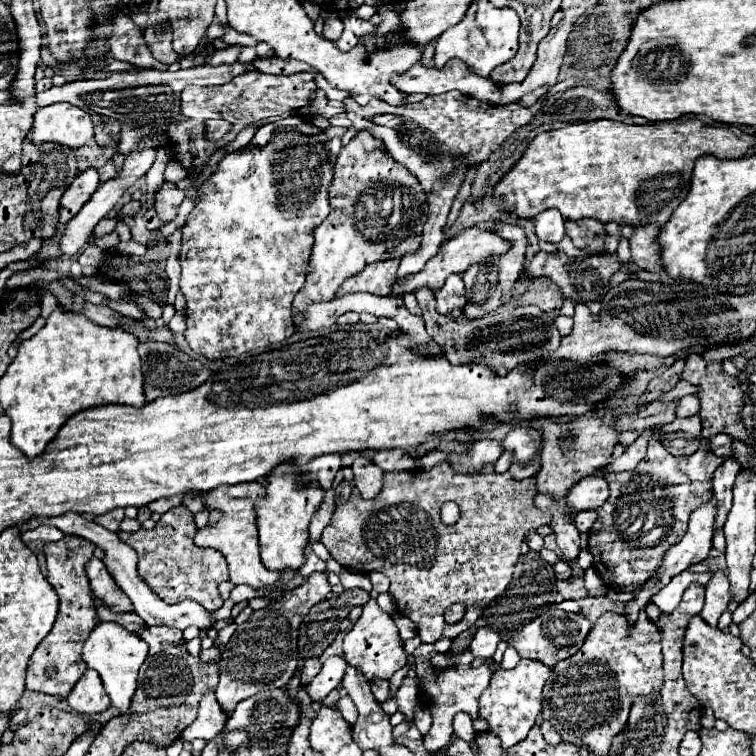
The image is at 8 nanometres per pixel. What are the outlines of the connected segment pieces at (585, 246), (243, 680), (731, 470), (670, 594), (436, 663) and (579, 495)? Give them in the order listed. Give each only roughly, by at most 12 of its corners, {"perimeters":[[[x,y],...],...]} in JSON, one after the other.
{"perimeters":[[[567,220],[565,232],[579,250],[605,248],[603,222]],[[313,572],[237,626],[221,652],[217,702],[227,716],[287,686],[299,624],[331,592]],[[725,458],[713,474],[717,498],[715,530],[731,508],[731,488],[741,470],[737,458]],[[681,572],[651,600],[673,612],[691,582],[705,586],[711,574]],[[413,652],[419,696],[433,716],[423,738],[429,752],[453,736],[457,712],[478,717],[479,696],[497,664],[439,654]],[[581,478],[567,502],[573,512],[595,510],[607,498],[605,478]]]}

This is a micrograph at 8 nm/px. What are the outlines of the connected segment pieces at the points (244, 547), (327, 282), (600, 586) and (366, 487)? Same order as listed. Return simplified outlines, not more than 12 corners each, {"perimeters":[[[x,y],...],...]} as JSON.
{"perimeters":[[[259,482],[217,486],[205,504],[221,520],[195,534],[219,550],[229,580],[253,590],[281,574],[259,560]],[[383,142],[341,148],[295,310],[421,244],[427,194]],[[595,568],[585,570],[585,588],[591,596],[605,594],[605,582]],[[361,456],[353,462],[353,486],[365,500],[381,492],[383,470]]]}

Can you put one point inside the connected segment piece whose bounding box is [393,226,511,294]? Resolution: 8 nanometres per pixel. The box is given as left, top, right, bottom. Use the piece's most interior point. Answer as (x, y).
(472, 245)

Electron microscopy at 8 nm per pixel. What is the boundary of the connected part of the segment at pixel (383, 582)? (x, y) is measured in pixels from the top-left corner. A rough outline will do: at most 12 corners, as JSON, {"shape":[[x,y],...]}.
{"shape":[[373,570],[369,578],[373,590],[387,592],[389,580],[385,574]]}

